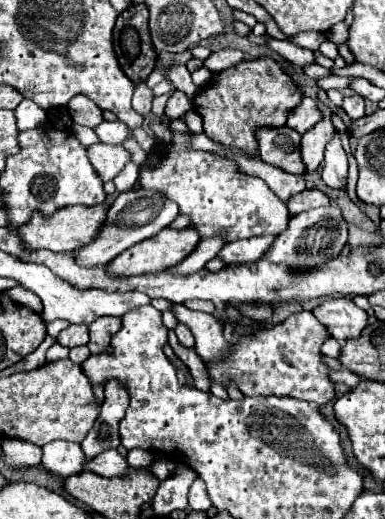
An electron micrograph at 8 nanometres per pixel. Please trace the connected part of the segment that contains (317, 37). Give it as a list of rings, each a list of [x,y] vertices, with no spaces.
[[[311,31],[311,32],[299,33],[295,36],[292,36],[288,39],[288,41],[314,51],[318,50],[320,44],[326,39],[327,37],[325,33]]]

